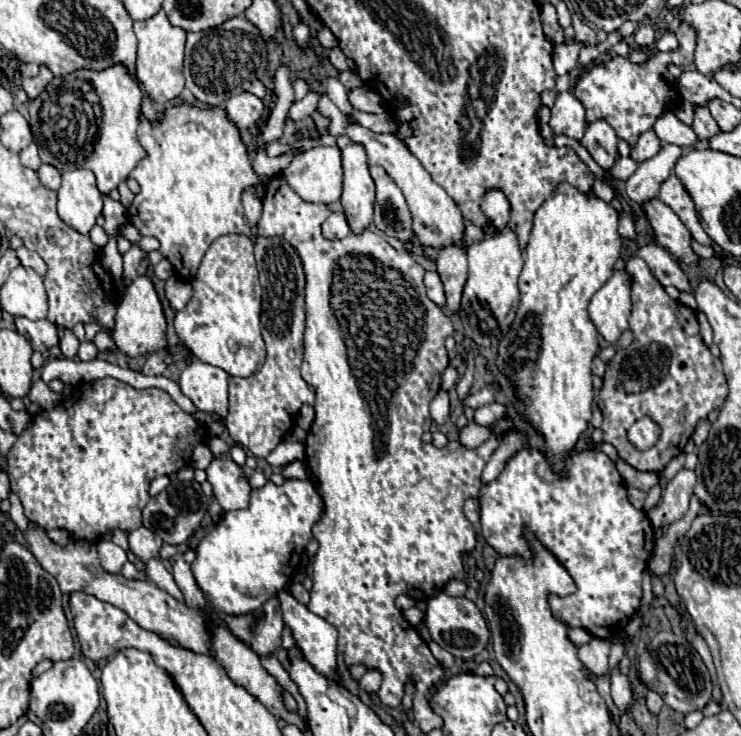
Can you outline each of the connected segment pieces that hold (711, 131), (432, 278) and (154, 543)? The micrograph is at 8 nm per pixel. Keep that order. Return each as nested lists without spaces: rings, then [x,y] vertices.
[[[695,106],[695,120],[693,120],[693,130],[699,136],[699,140],[709,142],[715,134],[719,134],[719,126],[709,114],[709,108],[705,106]]]
[[[427,272],[425,274],[425,288],[427,288],[427,296],[437,304],[437,306],[445,306],[445,292],[443,292],[443,284],[437,272]]]
[[[139,526],[129,534],[129,548],[143,562],[155,558],[161,546],[163,546],[163,540],[159,540],[159,536],[155,536],[155,532],[151,532],[145,526]]]

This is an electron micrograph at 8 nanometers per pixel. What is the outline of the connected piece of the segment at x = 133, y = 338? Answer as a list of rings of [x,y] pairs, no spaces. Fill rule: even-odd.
[[[139,276],[133,280],[133,284],[127,288],[127,294],[117,306],[117,316],[115,316],[115,328],[111,332],[113,342],[117,344],[117,350],[121,350],[127,356],[141,356],[141,354],[151,354],[161,348],[167,348],[167,338],[165,338],[165,316],[163,316],[163,306],[161,300],[155,292],[153,282],[149,276]]]

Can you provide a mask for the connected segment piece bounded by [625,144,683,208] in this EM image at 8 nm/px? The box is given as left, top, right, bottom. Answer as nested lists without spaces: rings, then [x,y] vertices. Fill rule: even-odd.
[[[665,144],[659,154],[641,162],[639,168],[635,170],[635,174],[625,184],[625,194],[629,196],[629,200],[635,202],[639,208],[643,208],[643,204],[647,204],[647,202],[655,200],[659,194],[661,182],[667,180],[667,176],[671,174],[671,170],[681,154],[683,154],[683,148],[679,148],[675,144]]]

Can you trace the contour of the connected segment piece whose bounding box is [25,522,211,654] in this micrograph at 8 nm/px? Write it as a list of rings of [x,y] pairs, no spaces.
[[[33,522],[29,524],[25,540],[29,542],[29,550],[33,552],[37,562],[59,582],[59,588],[63,594],[73,594],[73,592],[93,594],[95,598],[125,610],[129,618],[133,618],[141,628],[151,630],[163,638],[179,640],[183,648],[189,648],[197,654],[211,654],[209,630],[205,628],[205,618],[197,610],[187,608],[183,602],[177,602],[173,596],[169,596],[165,590],[157,588],[151,582],[127,580],[121,574],[107,574],[99,564],[95,544],[89,546],[85,540],[71,540],[65,548],[61,548],[53,544],[45,536],[45,530]]]

